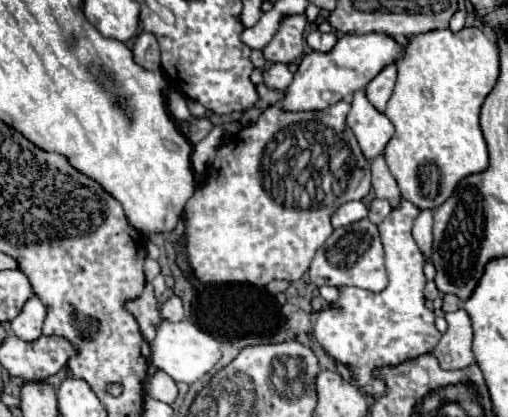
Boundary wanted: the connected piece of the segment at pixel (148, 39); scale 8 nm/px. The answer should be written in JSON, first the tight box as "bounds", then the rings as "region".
{"bounds":[132,32,160,70],"region":[[[148,32],[138,34],[132,54],[134,54],[134,62],[144,70],[160,70],[160,48],[156,36]]]}

